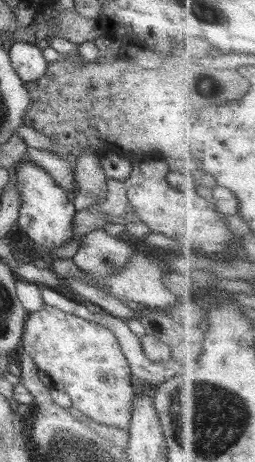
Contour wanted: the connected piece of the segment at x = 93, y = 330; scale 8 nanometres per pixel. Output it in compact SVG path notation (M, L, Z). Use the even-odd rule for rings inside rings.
M45 304L43 309L30 313L27 317L21 341L24 353L31 357L38 369L47 373L54 388L71 398L72 407L76 408L80 417L110 427L129 429L133 403L136 399L135 389L131 384L130 365L122 352L120 342L111 330L94 321L87 321Z

